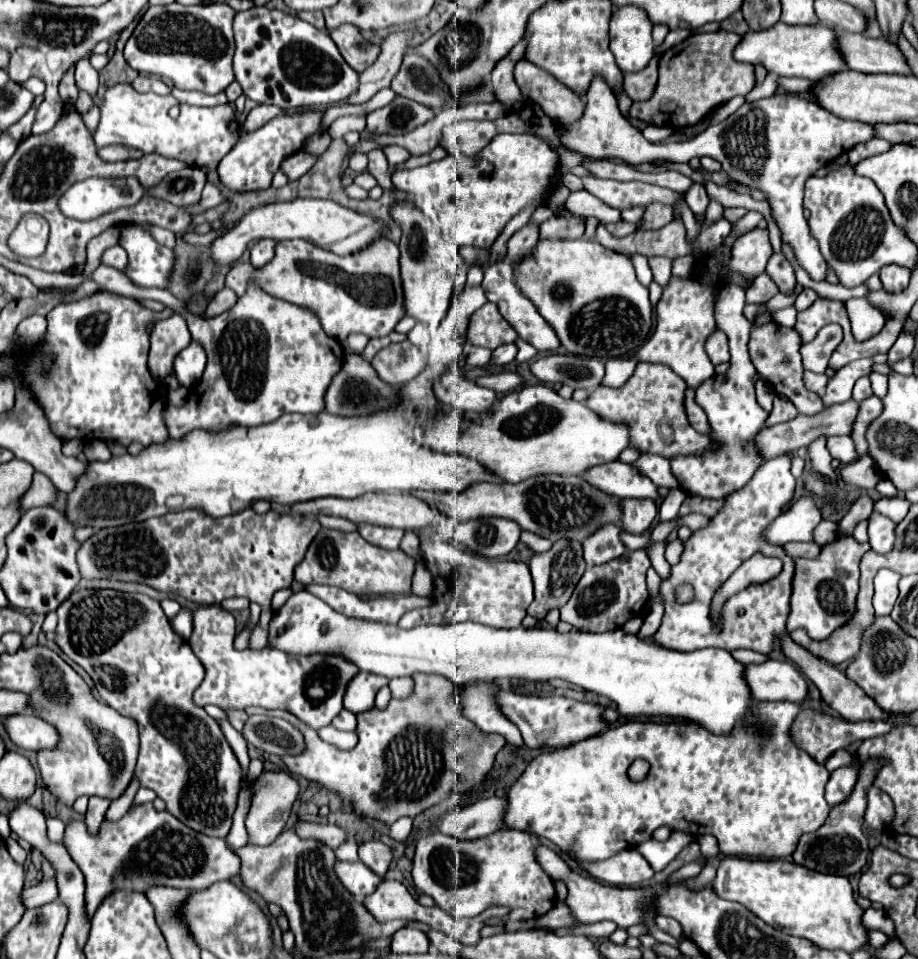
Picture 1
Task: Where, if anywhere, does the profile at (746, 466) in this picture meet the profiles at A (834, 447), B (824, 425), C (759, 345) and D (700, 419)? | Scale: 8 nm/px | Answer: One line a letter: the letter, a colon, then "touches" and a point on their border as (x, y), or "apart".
A: apart
B: touches (755, 446)
C: touches (749, 353)
D: touches (703, 412)

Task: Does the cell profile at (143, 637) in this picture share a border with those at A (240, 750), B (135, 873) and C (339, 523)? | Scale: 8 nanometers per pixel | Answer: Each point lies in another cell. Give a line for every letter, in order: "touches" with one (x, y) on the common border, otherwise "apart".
A: touches (229, 744)
B: touches (192, 828)
C: apart

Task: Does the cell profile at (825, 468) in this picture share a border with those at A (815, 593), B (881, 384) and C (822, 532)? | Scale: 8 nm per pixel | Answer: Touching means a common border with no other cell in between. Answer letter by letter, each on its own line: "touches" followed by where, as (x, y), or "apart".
A: apart
B: apart
C: apart

